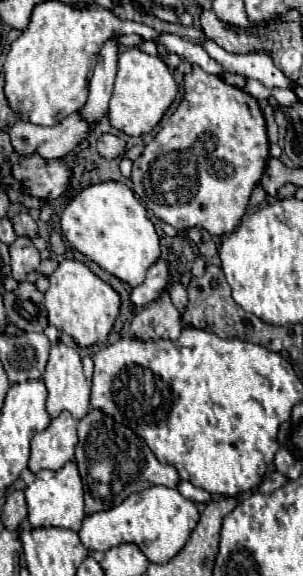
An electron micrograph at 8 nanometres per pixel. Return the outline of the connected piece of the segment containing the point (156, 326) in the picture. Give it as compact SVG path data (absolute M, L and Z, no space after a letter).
M168 289L150 303L146 309L134 315L130 323L130 337L138 339L178 339L182 329L180 311L172 305Z

